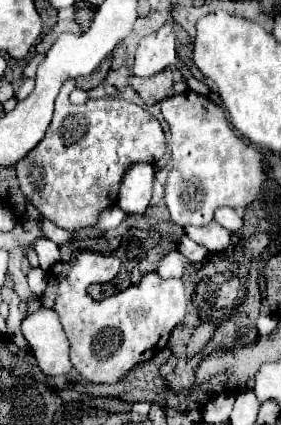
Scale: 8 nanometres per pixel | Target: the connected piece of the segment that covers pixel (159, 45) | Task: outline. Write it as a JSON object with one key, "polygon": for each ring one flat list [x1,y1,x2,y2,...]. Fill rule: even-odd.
{"polygon":[[169,17,169,21,165,23,163,29,159,29,157,33,149,35,147,39,141,39,137,53,135,53,135,61,131,67,131,75,137,77,151,77,159,71,163,71,165,67,175,67,183,79,187,83,191,83,193,91,199,91,201,95,209,93,209,87,201,81,197,81,191,71,177,59,175,53,175,35,173,35,173,17]]}

